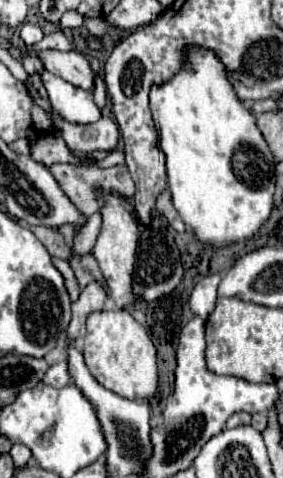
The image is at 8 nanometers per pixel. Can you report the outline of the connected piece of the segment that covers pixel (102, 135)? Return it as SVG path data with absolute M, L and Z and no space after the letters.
M30 86L30 94L34 98L34 102L38 106L42 106L46 112L50 112L56 120L56 126L60 128L62 138L66 140L70 150L78 150L78 152L86 152L92 154L96 150L114 150L118 144L118 124L110 118L110 116L102 116L98 122L94 124L74 124L74 122L66 122L52 106L48 98L42 98L38 94L38 90L34 86Z

